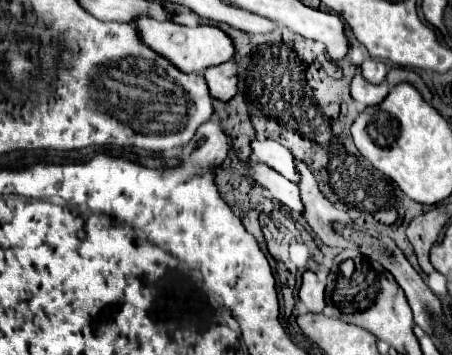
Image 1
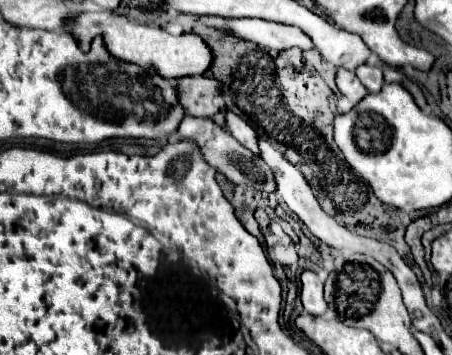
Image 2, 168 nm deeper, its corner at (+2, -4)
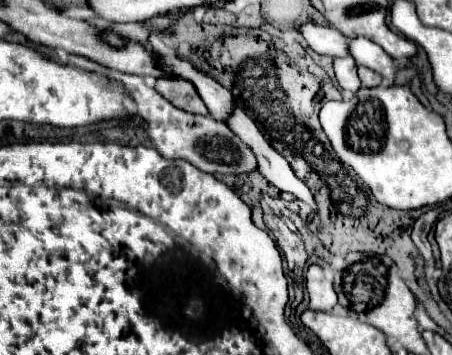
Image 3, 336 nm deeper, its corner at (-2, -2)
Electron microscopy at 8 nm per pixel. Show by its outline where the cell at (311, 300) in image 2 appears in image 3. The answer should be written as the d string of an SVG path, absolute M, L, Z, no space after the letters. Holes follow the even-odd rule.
M310 266L306 272L306 290L310 296L310 308L330 312L332 306L338 302L336 292L332 288L332 282L324 278L324 272L320 266Z

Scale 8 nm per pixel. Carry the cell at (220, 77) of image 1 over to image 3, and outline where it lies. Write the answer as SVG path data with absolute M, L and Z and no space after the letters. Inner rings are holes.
M158 78L156 80L156 90L164 94L164 98L168 98L172 104L176 104L176 108L206 116L208 108L204 106L202 98L196 94L194 88L196 86L192 86L192 82L184 78Z

